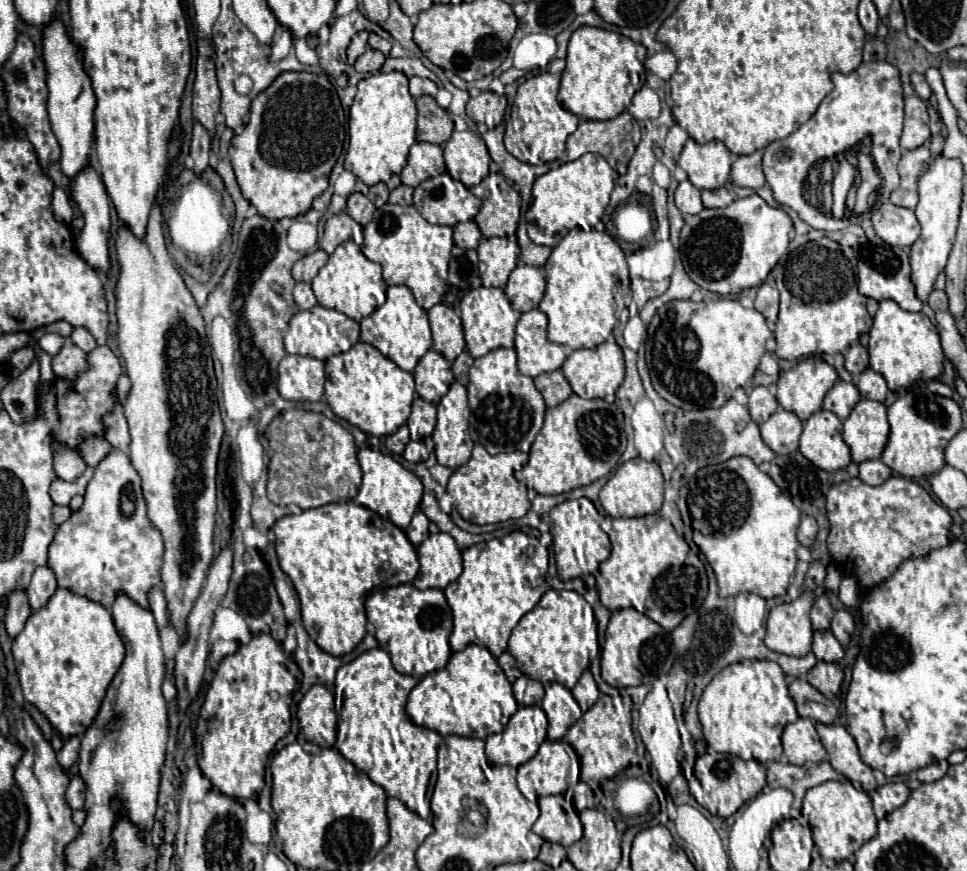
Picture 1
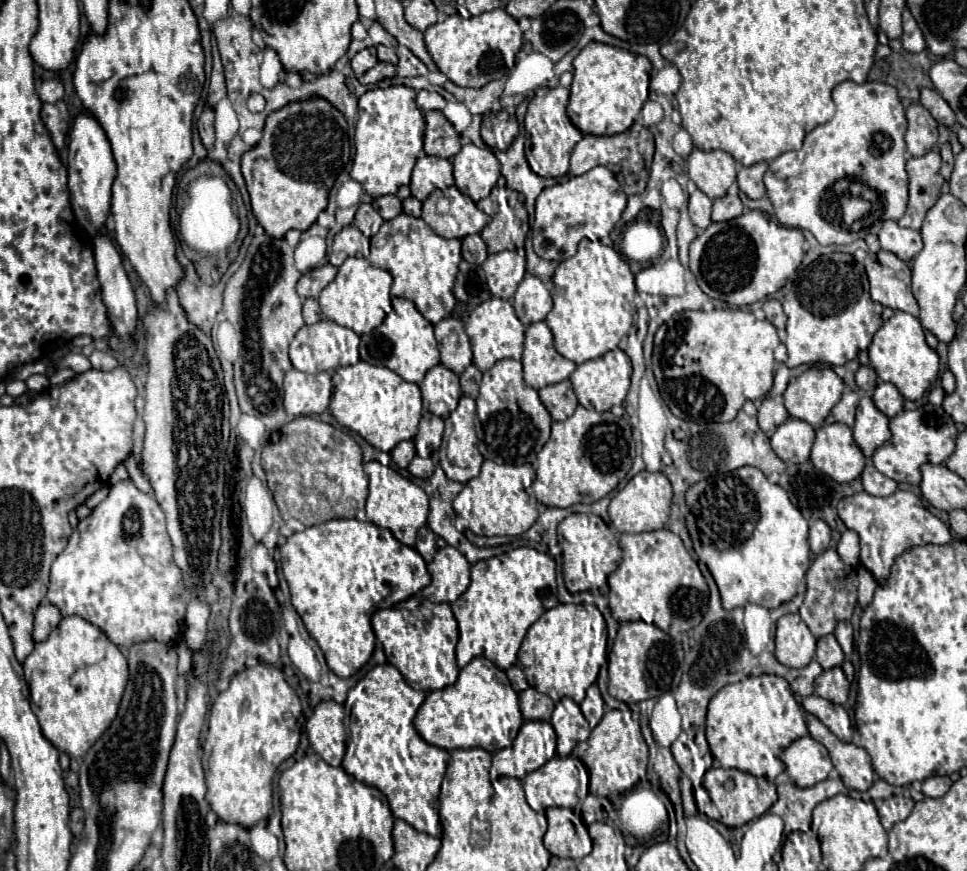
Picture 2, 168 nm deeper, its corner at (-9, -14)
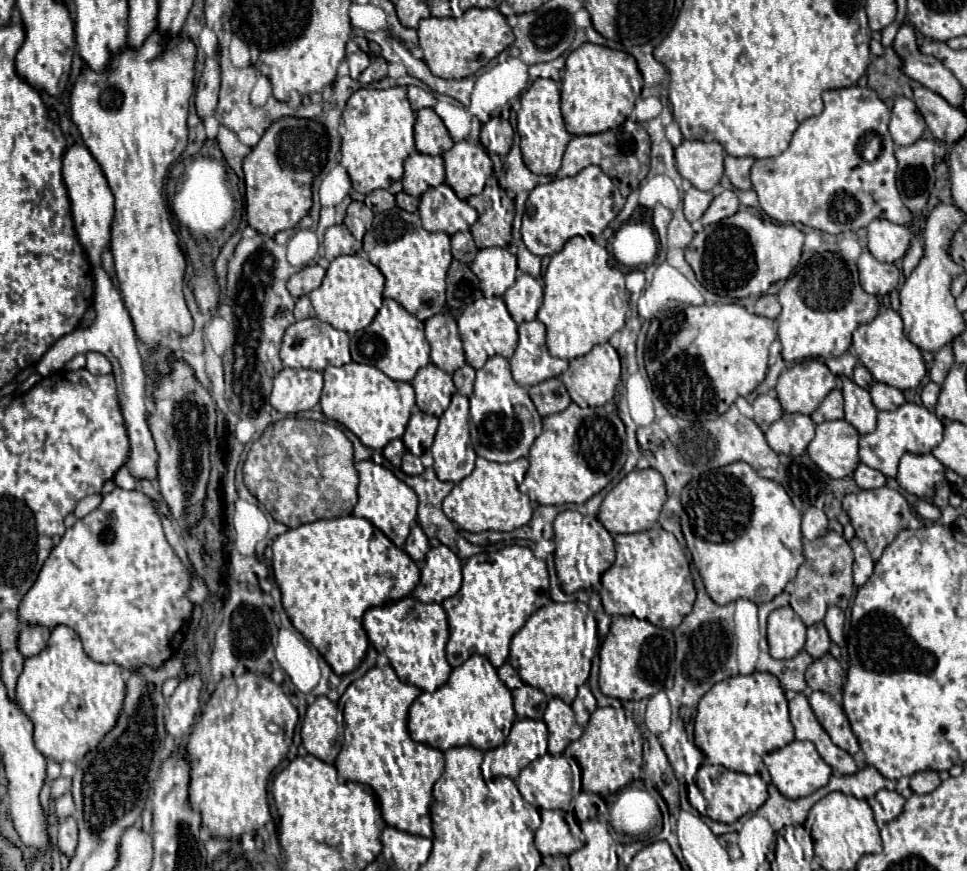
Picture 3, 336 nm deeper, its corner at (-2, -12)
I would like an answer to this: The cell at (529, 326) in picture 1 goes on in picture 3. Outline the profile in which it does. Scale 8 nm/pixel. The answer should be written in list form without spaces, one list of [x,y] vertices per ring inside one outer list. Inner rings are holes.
[[[538,319],[518,327],[518,347],[510,365],[516,383],[522,387],[560,377],[568,369],[568,361],[550,357],[546,347],[546,327]]]

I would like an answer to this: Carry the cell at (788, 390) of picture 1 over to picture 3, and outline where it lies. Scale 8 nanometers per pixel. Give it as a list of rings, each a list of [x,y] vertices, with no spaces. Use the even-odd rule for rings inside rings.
[[[808,359],[796,363],[780,375],[776,393],[786,413],[812,415],[834,387],[836,377],[830,369],[818,359]]]

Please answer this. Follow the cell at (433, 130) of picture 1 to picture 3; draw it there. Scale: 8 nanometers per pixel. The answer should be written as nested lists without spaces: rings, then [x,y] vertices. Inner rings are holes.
[[[420,109],[414,125],[415,147],[426,155],[444,155],[452,145],[452,137],[442,123],[442,119],[434,113],[434,109]]]

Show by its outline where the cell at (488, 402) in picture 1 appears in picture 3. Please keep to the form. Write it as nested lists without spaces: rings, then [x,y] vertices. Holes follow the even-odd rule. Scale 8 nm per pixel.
[[[500,355],[490,357],[486,365],[476,371],[474,393],[470,395],[470,419],[478,429],[472,439],[474,451],[496,463],[510,463],[520,457],[528,457],[532,443],[542,433],[542,417],[528,397],[528,389],[520,387],[512,379],[508,359]]]

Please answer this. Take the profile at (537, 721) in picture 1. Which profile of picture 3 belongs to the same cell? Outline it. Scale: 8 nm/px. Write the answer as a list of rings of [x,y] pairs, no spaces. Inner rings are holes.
[[[542,719],[516,721],[506,743],[484,753],[481,765],[484,779],[500,776],[516,779],[526,765],[548,752],[548,735]]]

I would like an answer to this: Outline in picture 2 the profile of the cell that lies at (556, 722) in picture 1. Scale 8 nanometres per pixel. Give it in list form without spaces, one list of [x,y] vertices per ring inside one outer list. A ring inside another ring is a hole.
[[[563,697],[555,705],[551,725],[557,733],[557,755],[559,757],[567,757],[571,749],[589,735],[589,725],[579,705],[569,697]]]

